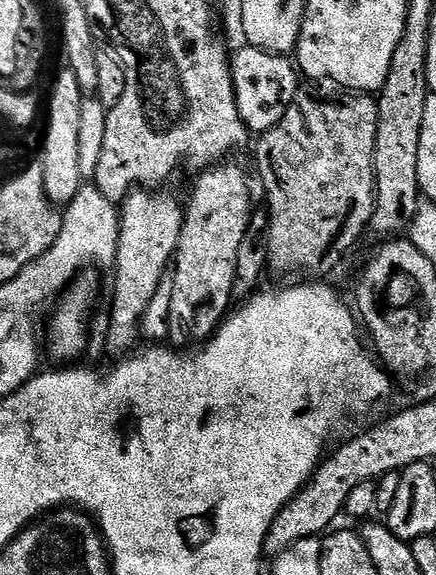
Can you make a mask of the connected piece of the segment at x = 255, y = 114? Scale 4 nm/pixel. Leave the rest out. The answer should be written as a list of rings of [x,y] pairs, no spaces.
[[[246,44],[240,46],[236,54],[234,51],[230,55],[231,79],[237,96],[237,112],[252,135],[262,136],[273,127],[279,126],[287,115],[289,107],[295,105],[301,94],[299,91],[301,78],[290,57],[270,54],[256,46]]]

